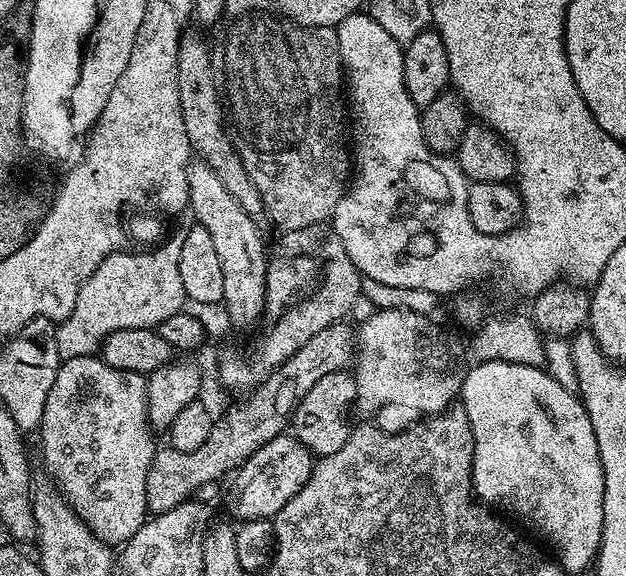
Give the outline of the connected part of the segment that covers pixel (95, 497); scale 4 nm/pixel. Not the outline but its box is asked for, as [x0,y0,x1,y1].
[41,354,156,544]

